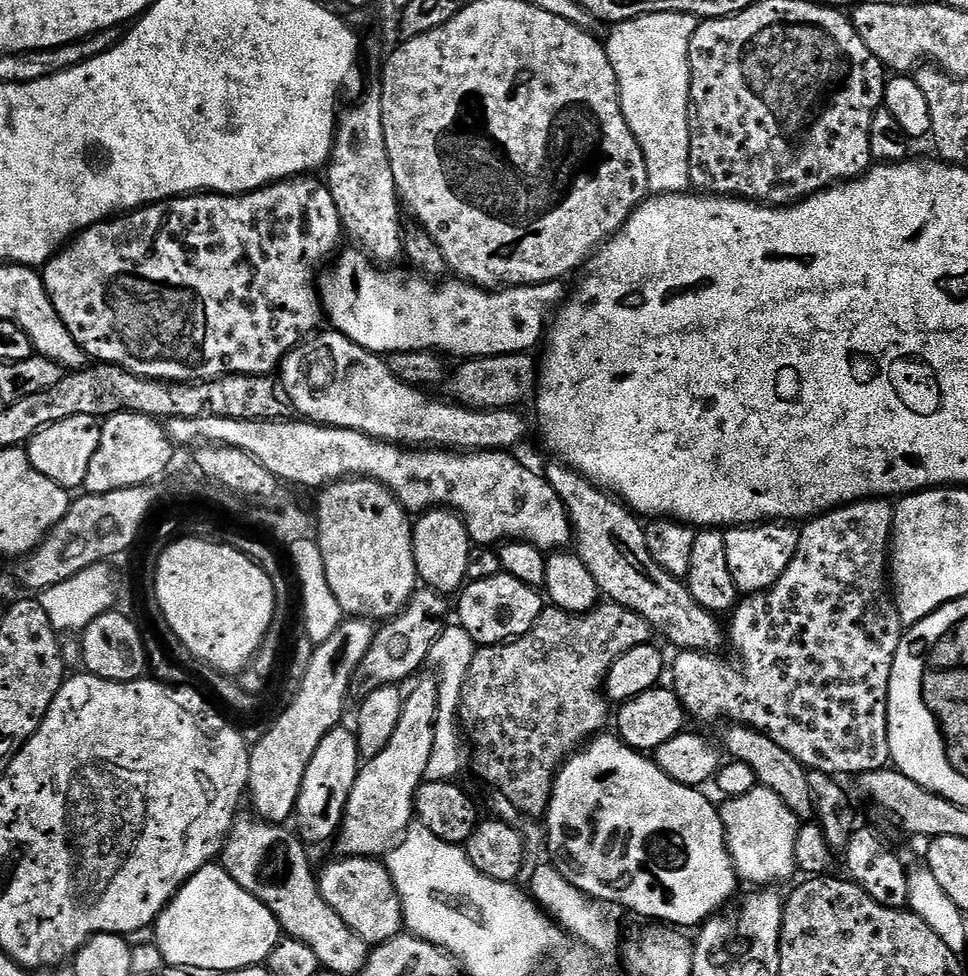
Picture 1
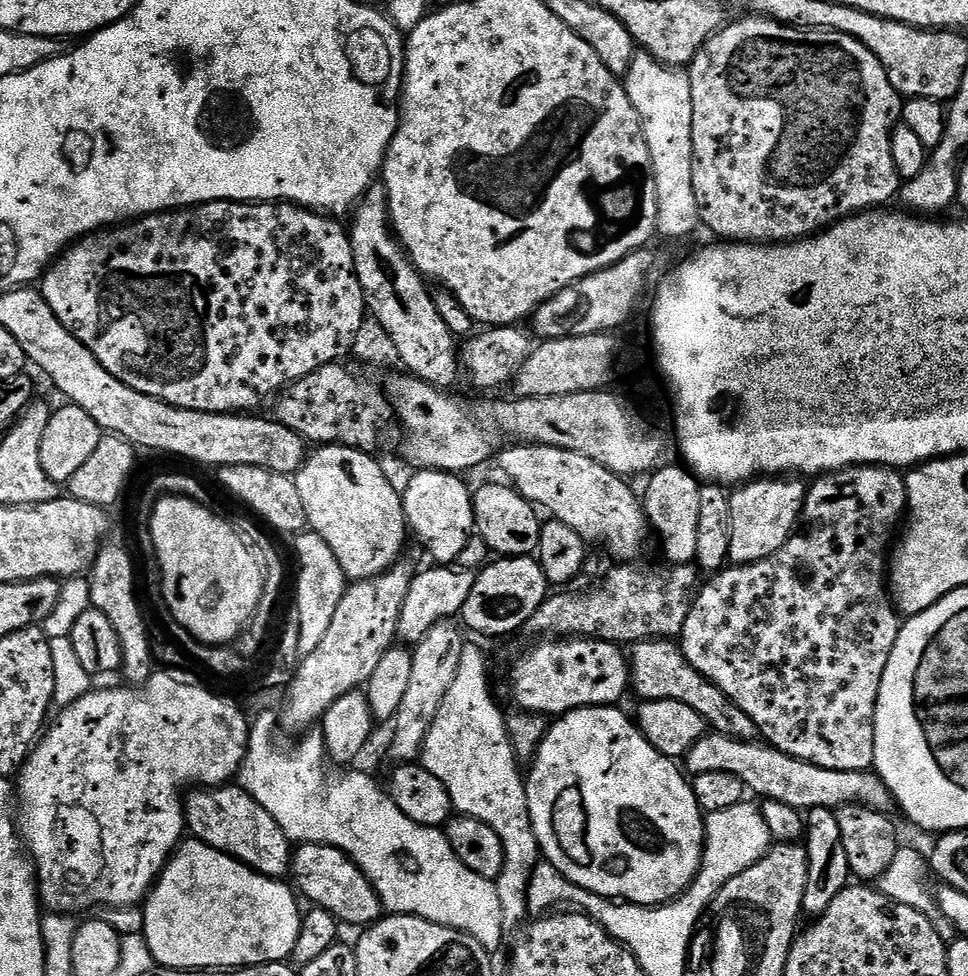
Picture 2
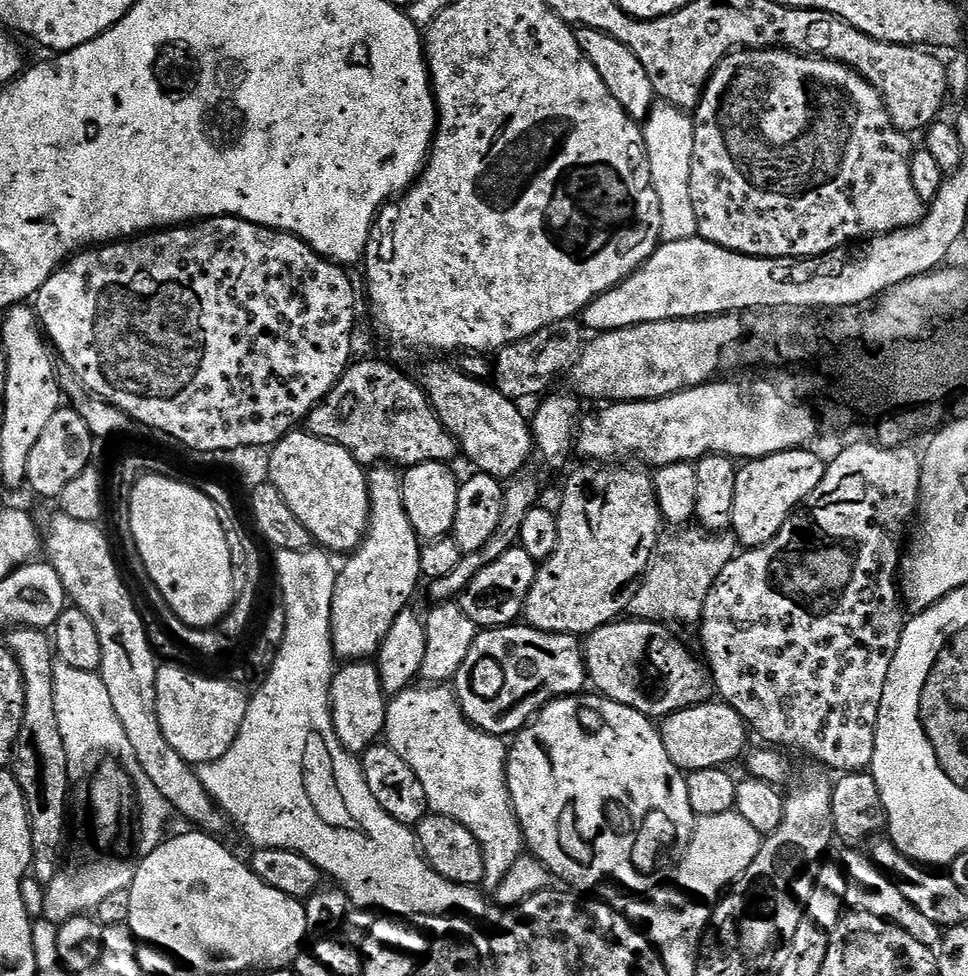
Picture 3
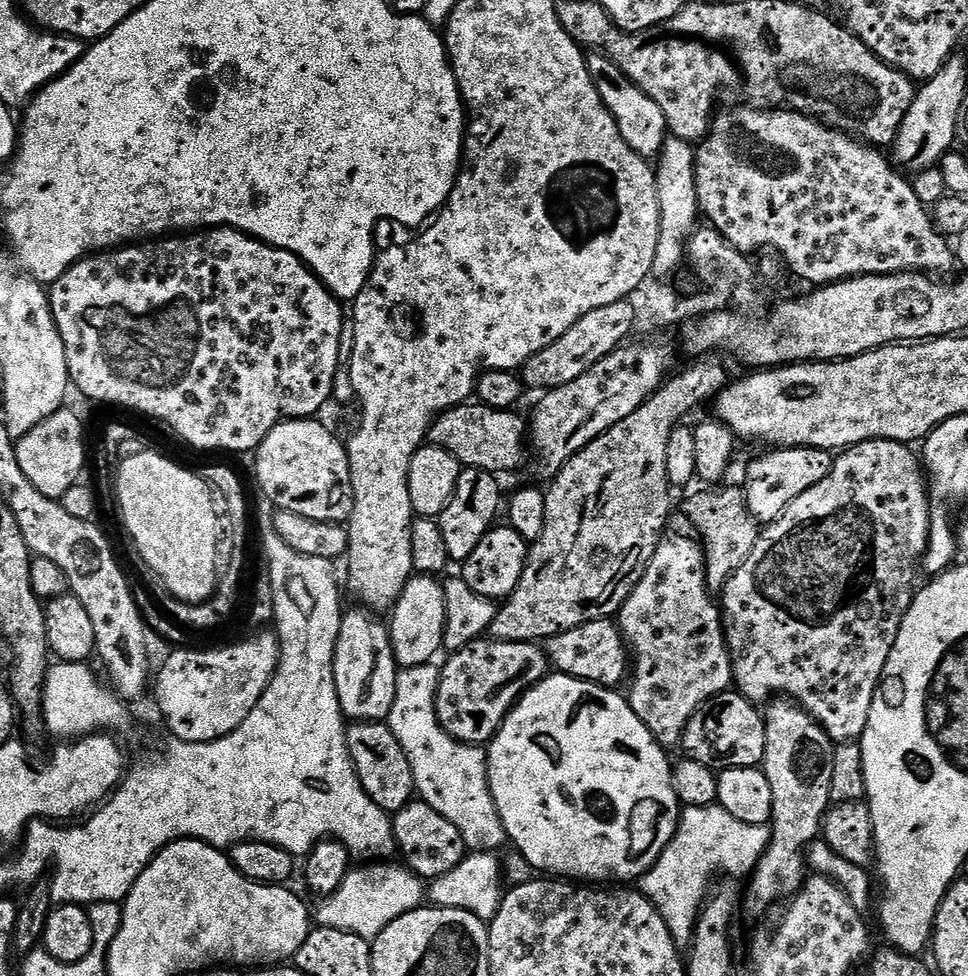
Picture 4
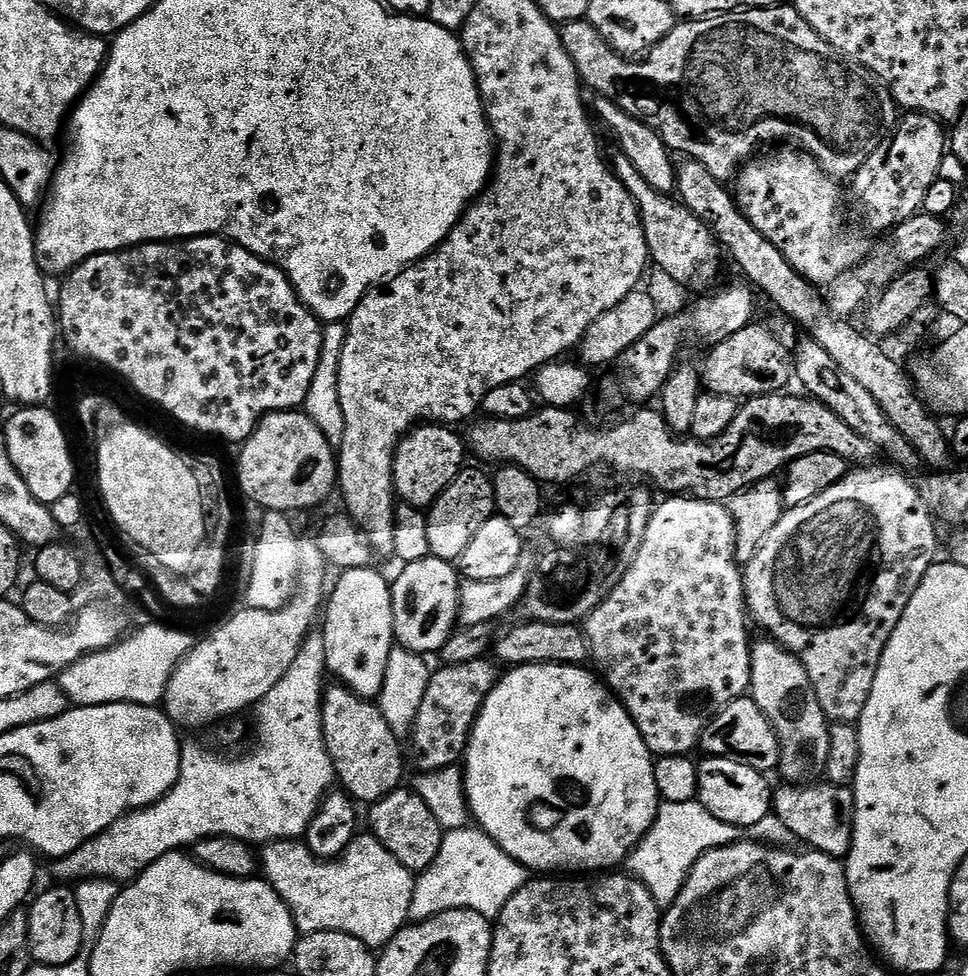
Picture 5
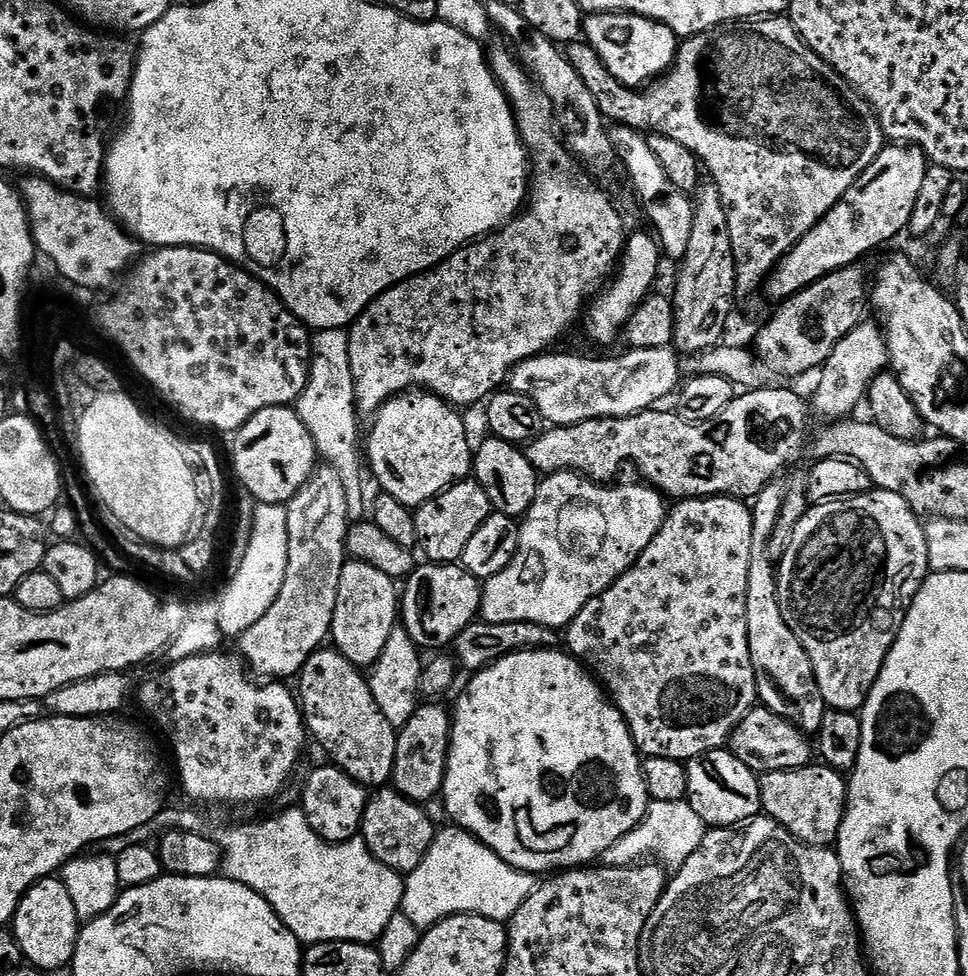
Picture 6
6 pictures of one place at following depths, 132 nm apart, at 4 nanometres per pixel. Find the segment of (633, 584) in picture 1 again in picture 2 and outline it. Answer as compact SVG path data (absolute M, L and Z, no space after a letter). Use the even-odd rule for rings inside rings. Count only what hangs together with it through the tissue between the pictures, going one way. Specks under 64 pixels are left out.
M522 444L508 446L499 453L500 468L504 471L503 479L526 498L537 509L545 508L551 519L570 526L579 536L591 538L597 536L602 543L608 544L608 552L616 562L636 562L644 552L644 539L650 536L650 525L644 515L644 506L639 495L632 493L632 488L623 476L616 476L604 466L598 466L590 458L577 452L562 450L545 444Z

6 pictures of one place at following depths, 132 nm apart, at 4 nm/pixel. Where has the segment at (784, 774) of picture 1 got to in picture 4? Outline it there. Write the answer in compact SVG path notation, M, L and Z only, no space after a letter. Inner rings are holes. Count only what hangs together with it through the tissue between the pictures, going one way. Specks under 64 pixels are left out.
M608 618L586 622L582 626L574 626L574 630L552 636L546 642L546 651L549 665L557 673L589 680L604 688L615 689L620 686L616 684L623 680L625 683L630 672L630 649L620 635L619 627Z

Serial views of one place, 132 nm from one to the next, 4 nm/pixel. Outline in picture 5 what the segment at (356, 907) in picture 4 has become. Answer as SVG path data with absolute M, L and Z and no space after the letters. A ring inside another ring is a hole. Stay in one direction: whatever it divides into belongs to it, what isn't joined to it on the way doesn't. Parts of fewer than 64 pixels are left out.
M358 834L350 846L335 860L319 860L300 840L274 840L263 845L258 856L263 879L286 902L296 923L297 933L341 932L361 940L373 950L383 949L409 923L411 896L414 894L417 877L378 838L371 834Z

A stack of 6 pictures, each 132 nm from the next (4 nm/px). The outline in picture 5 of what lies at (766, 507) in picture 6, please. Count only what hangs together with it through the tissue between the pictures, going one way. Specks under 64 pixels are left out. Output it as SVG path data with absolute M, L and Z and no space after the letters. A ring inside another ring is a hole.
M763 638L751 645L750 655L752 657L752 682L750 685L750 695L752 701L758 706L758 710L762 710L762 714L766 714L766 718L770 722L770 726L774 726L776 736L780 739L780 766L778 769L779 775L784 775L783 778L789 784L795 784L797 786L803 786L806 784L815 784L824 776L824 767L826 766L826 754L830 754L830 734L828 733L830 727L830 721L827 716L824 715L822 706L818 702L818 694L814 694L814 686L810 682L810 674L806 674L806 666L802 666L802 662L792 652L786 651L781 644L777 644L775 640L771 638Z

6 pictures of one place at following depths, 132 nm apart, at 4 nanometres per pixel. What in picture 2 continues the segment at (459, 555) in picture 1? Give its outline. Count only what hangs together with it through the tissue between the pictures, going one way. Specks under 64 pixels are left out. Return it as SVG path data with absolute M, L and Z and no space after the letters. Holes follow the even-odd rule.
M420 470L415 473L416 477L413 478L412 481L409 482L408 485L403 485L402 495L404 498L404 517L408 520L408 526L411 532L411 535L416 536L416 540L421 544L422 547L425 548L426 551L429 552L430 555L433 556L435 563L440 566L452 566L455 565L456 559L458 558L458 554L462 554L462 549L466 546L466 542L471 536L474 534L474 529L476 527L476 519L474 518L474 506L472 505L472 494L473 489L471 487L467 488L466 485L463 484L461 477L457 475L455 472L429 472L427 470Z

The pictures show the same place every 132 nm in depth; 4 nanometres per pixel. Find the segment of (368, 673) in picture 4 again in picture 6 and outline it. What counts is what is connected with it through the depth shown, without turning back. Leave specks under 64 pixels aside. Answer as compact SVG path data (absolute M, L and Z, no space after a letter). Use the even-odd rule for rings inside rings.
M349 559L338 582L338 602L334 606L331 643L358 669L368 670L382 654L386 638L398 624L398 584L382 570L374 570L361 560Z

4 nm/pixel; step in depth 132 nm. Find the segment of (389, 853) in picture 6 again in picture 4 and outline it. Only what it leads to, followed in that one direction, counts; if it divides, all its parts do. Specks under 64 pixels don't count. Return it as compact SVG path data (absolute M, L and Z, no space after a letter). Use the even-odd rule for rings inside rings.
M413 799L401 812L392 816L392 833L396 847L409 872L415 872L421 880L433 882L450 874L466 857L462 834L454 822L449 822L422 799Z

